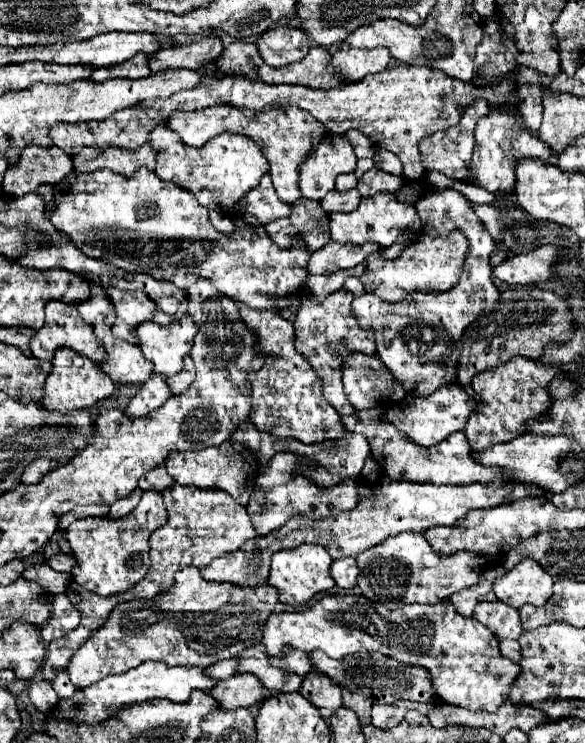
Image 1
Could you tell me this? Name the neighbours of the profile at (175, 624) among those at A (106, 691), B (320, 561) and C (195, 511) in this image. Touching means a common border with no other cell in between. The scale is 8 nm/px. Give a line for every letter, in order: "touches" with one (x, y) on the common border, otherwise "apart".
A: touches (138, 665)
B: touches (274, 588)
C: touches (189, 564)

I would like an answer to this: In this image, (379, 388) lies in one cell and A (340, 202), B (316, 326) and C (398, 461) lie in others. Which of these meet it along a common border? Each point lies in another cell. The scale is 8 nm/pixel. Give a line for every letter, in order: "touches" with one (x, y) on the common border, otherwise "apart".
A: apart
B: touches (341, 374)
C: touches (370, 408)

